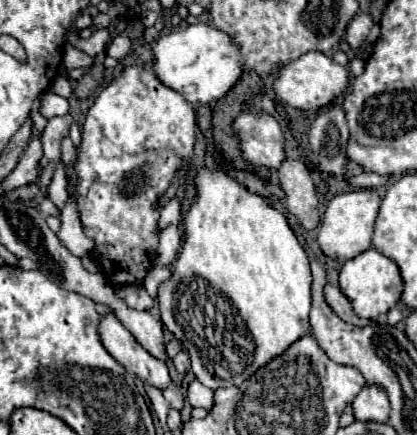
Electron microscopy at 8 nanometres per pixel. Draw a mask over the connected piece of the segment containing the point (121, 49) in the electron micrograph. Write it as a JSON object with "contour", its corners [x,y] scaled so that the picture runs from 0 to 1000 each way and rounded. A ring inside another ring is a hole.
{"contour":[[[285,78],[266,101],[261,101],[261,110],[257,110],[257,124],[266,129],[266,133],[281,133],[281,138],[290,138],[290,133],[300,133],[305,124],[309,124],[309,115],[314,115],[314,92],[309,92],[309,83],[300,83],[300,78]]]}

